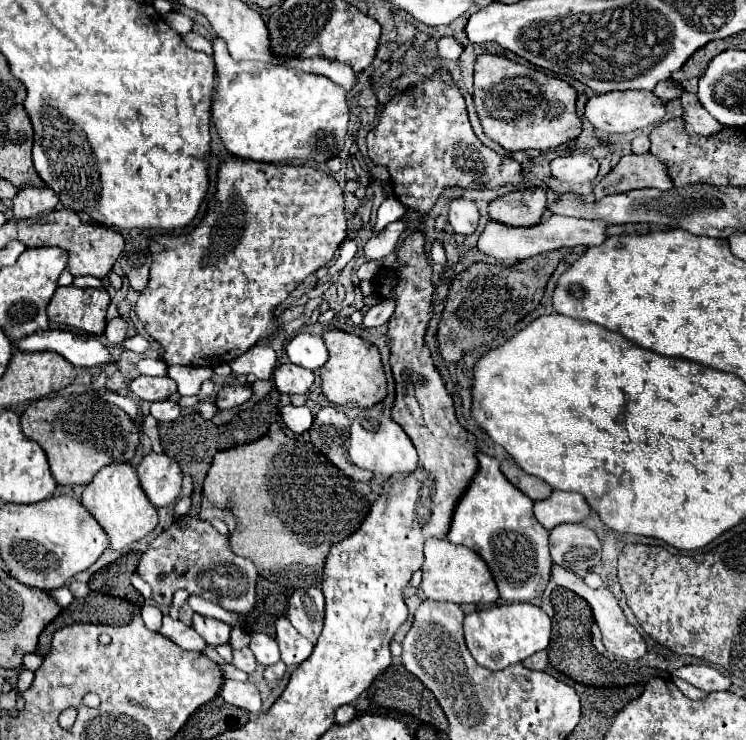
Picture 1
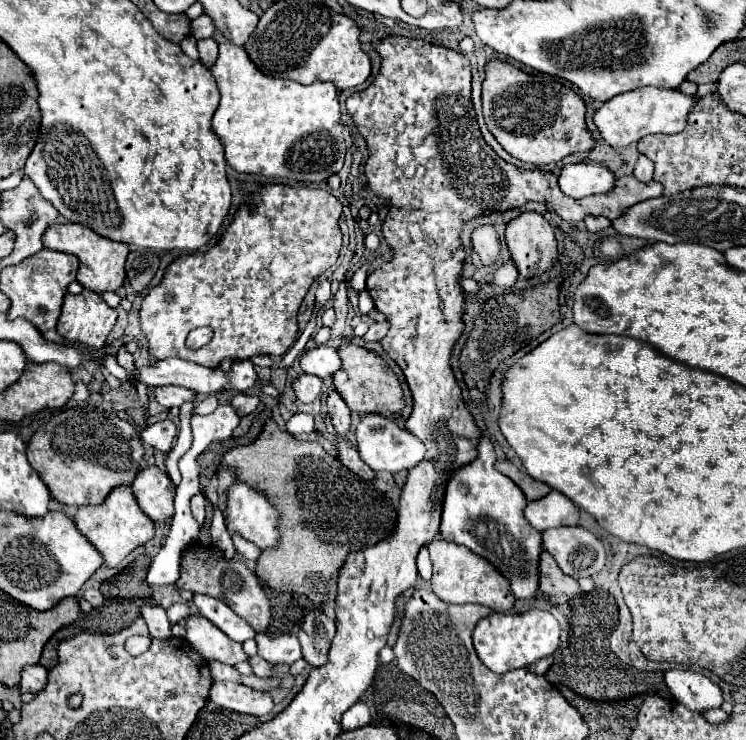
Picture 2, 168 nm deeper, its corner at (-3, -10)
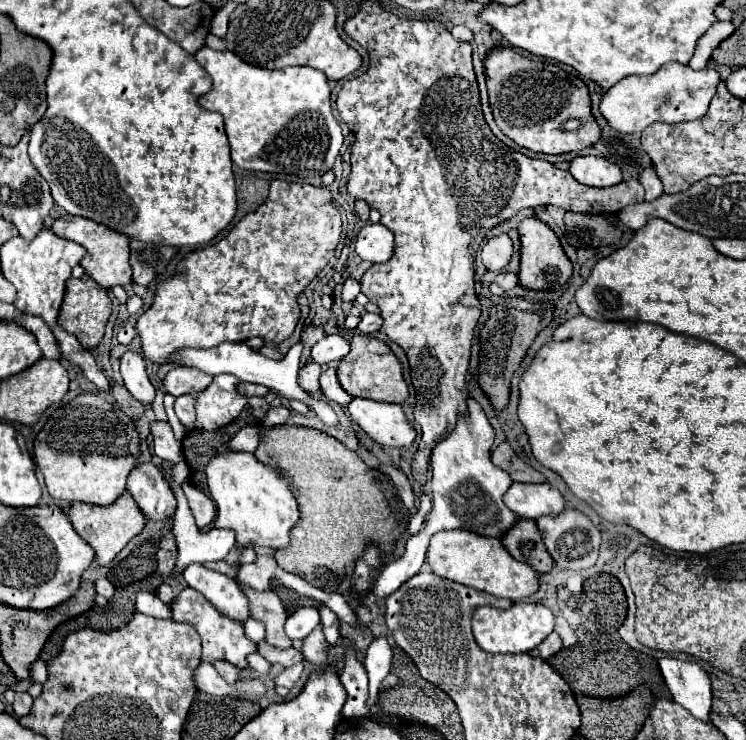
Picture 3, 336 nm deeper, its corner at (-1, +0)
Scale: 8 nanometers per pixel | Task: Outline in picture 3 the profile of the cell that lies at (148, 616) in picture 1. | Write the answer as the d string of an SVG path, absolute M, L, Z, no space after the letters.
M140 592L136 598L136 608L138 612L146 616L160 616L160 618L170 618L170 606L164 604L156 594L152 592Z

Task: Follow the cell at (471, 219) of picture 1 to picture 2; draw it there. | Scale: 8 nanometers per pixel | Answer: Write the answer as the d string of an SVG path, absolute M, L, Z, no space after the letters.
M484 224L484 226L474 228L470 238L472 238L472 248L480 256L482 264L494 264L498 260L500 242L498 242L498 236L496 236L492 226Z

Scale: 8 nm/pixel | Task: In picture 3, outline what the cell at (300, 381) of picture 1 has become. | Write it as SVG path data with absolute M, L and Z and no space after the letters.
M314 362L306 364L306 366L300 370L300 378L298 378L300 386L302 386L306 392L316 394L316 392L320 390L320 382L318 382L320 372L322 372L322 368L320 368L318 364L314 364Z

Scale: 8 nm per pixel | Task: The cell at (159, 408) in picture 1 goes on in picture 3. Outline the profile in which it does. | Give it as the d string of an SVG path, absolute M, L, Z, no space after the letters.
M152 422L152 438L154 438L154 452L158 458L178 464L184 460L182 444L174 438L174 432L168 422Z

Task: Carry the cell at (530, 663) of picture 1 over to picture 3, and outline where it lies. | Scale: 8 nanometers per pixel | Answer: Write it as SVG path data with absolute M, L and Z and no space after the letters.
M552 632L552 634L538 646L538 650L540 650L540 658L548 660L548 658L550 658L552 654L556 654L560 648L562 648L562 640L560 640L560 636L558 636L556 632Z

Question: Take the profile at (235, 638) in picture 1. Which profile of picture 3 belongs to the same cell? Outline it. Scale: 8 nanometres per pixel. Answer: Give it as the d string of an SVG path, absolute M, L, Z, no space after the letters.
M248 618L244 622L244 628L246 628L246 636L254 642L262 642L264 640L264 624L260 624L258 620L254 618Z

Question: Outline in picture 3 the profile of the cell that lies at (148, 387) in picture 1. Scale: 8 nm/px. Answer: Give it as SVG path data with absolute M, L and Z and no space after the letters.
M176 366L166 374L164 390L172 396L182 396L182 394L194 396L200 390L204 390L210 382L212 382L212 376L202 370L188 368L188 366Z

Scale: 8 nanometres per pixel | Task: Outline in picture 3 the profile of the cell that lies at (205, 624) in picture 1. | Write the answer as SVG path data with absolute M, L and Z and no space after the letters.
M186 586L176 600L170 604L172 610L172 618L176 622L192 622L192 626L198 630L200 638L202 638L202 662L216 662L216 660L226 660L230 664L234 664L236 668L246 670L248 662L246 656L256 652L256 642L248 640L244 634L244 624L236 622L224 614L220 614L214 604L210 604L198 590Z

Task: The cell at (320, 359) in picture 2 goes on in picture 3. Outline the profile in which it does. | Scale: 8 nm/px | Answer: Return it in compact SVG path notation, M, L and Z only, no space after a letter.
M330 334L312 346L312 360L322 366L330 362L340 362L348 352L350 352L350 342L340 334Z

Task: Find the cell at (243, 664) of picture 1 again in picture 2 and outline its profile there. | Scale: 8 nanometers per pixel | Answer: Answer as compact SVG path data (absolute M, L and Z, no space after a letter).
M252 656L252 658L248 660L248 664L252 666L252 670L254 670L256 676L260 676L260 678L268 678L268 676L272 676L272 666L266 664L266 660L262 660L260 656Z

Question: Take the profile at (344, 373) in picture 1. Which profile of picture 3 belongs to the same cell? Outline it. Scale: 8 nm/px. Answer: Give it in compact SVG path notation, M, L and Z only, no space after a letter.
M356 334L350 340L350 346L352 346L352 350L338 366L338 380L340 380L342 388L350 396L402 404L408 398L408 384L402 378L400 360L394 356L394 352L388 348L388 344L378 340L378 338L372 338L372 336Z

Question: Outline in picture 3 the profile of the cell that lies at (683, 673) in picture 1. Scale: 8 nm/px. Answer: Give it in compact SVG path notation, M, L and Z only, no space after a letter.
M670 656L660 658L658 666L674 702L684 706L694 718L712 724L712 688L706 670L696 662L686 662Z

